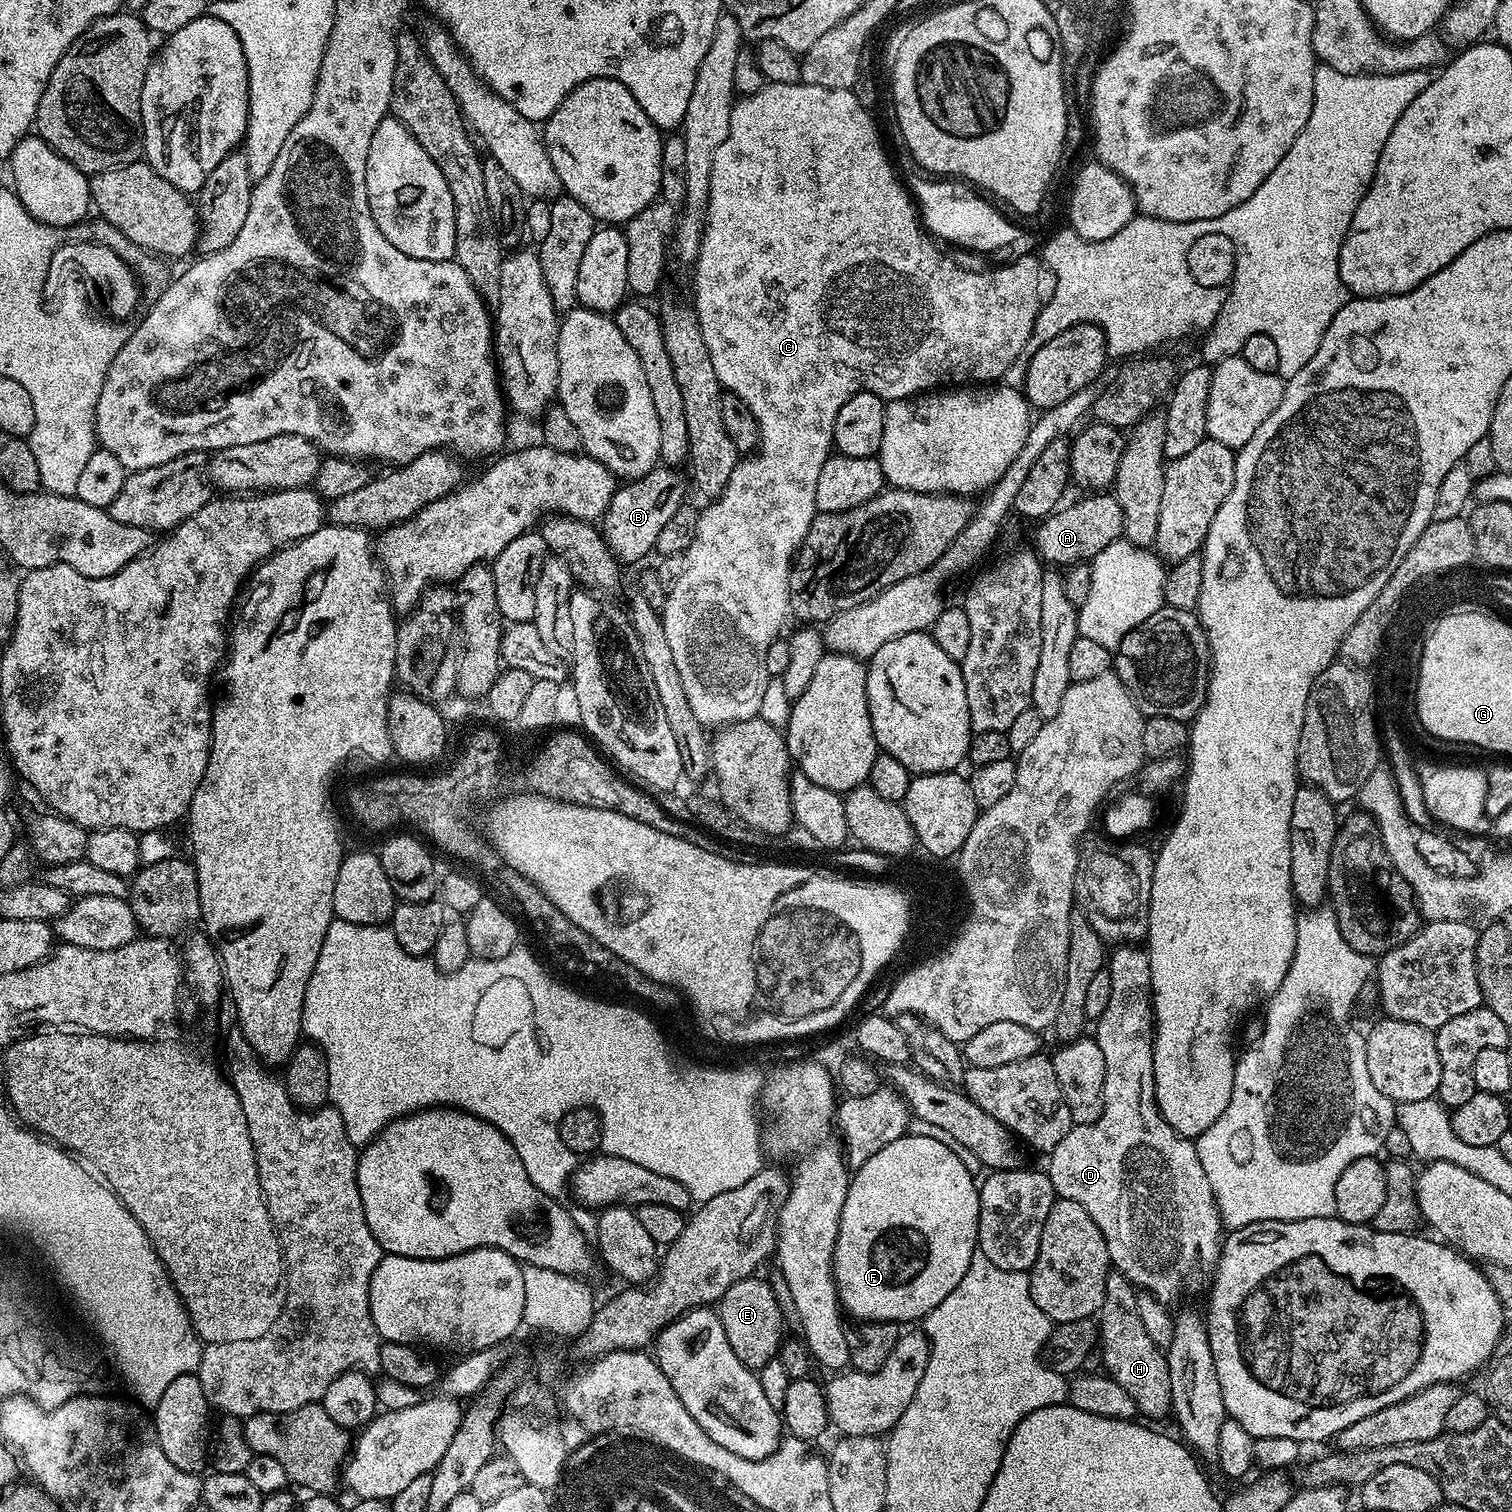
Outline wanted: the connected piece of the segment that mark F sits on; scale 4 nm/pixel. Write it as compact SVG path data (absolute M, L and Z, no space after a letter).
M906 1134L890 1142L890 1146L882 1146L882 1150L878 1150L878 1154L870 1158L870 1162L866 1162L851 1173L846 1202L842 1206L838 1238L832 1255L832 1277L836 1280L836 1293L840 1295L843 1311L856 1320L877 1320L901 1326L907 1325L907 1320L923 1321L924 1317L930 1314L930 1310L934 1310L934 1306L938 1306L938 1302L942 1302L942 1298L946 1298L946 1294L950 1294L950 1290L954 1290L954 1286L962 1282L962 1277L966 1275L970 1262L978 1255L976 1239L978 1238L979 1209L980 1190L977 1177L970 1170L966 1170L966 1166L958 1155L954 1154L948 1146L942 1146L938 1138L922 1138Z

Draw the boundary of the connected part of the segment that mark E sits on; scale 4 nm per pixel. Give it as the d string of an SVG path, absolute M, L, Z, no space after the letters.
M750 1275L745 1280L734 1282L734 1286L730 1286L730 1290L726 1290L726 1294L718 1301L722 1330L726 1330L726 1338L734 1354L738 1354L738 1362L753 1370L777 1359L780 1345L786 1336L786 1323L773 1290L767 1279L756 1279L755 1275Z

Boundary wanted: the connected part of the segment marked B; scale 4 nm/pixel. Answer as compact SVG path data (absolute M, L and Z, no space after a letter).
M657 466L645 476L629 479L617 487L602 517L604 540L608 543L608 549L616 555L617 561L624 563L625 560L632 564L655 549L662 526L666 526L666 521L686 503L684 480L680 474L677 469Z

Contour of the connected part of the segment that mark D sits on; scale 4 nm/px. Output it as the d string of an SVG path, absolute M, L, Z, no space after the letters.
M1116 946L1111 949L1106 960L1106 971L1110 974L1110 1002L1106 1005L1106 1010L1102 1013L1102 1018L1095 1021L1094 1039L1102 1049L1102 1054L1106 1058L1106 1086L1104 1087L1104 1105L1102 1114L1098 1122L1093 1124L1078 1124L1071 1128L1054 1146L1054 1150L1047 1157L1048 1165L1046 1171L1050 1182L1054 1186L1057 1197L1062 1200L1073 1200L1094 1218L1094 1226L1102 1230L1102 1238L1106 1238L1106 1250L1111 1267L1115 1271L1121 1272L1133 1286L1140 1292L1149 1292L1155 1300L1160 1300L1163 1304L1171 1305L1172 1300L1176 1300L1184 1292L1184 1287L1195 1278L1196 1272L1203 1268L1211 1269L1220 1258L1220 1245L1222 1243L1222 1221L1220 1211L1216 1205L1214 1194L1210 1190L1210 1181L1206 1179L1206 1170L1202 1170L1202 1162L1198 1162L1198 1150L1195 1143L1189 1137L1178 1134L1156 1105L1156 1095L1154 1094L1154 1050L1152 1049L1152 1038L1154 1035L1154 1017L1152 1014L1152 979L1150 978L1150 958L1147 951L1140 946Z

